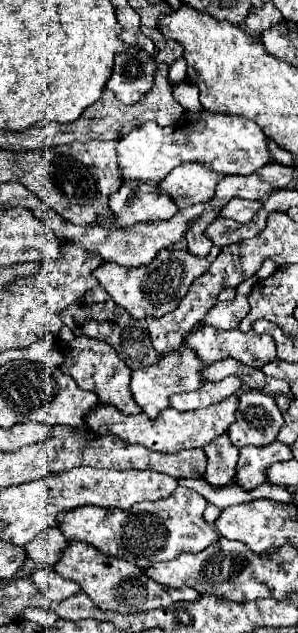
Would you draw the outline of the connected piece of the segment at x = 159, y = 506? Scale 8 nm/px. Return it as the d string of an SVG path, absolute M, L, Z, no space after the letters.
M179 486L169 498L141 502L131 510L105 510L99 506L83 506L81 510L59 514L57 522L65 538L89 542L105 554L129 560L139 568L149 568L155 562L173 560L183 552L197 554L219 540L217 530L203 520L205 506L207 502L205 498L201 498L201 494Z

